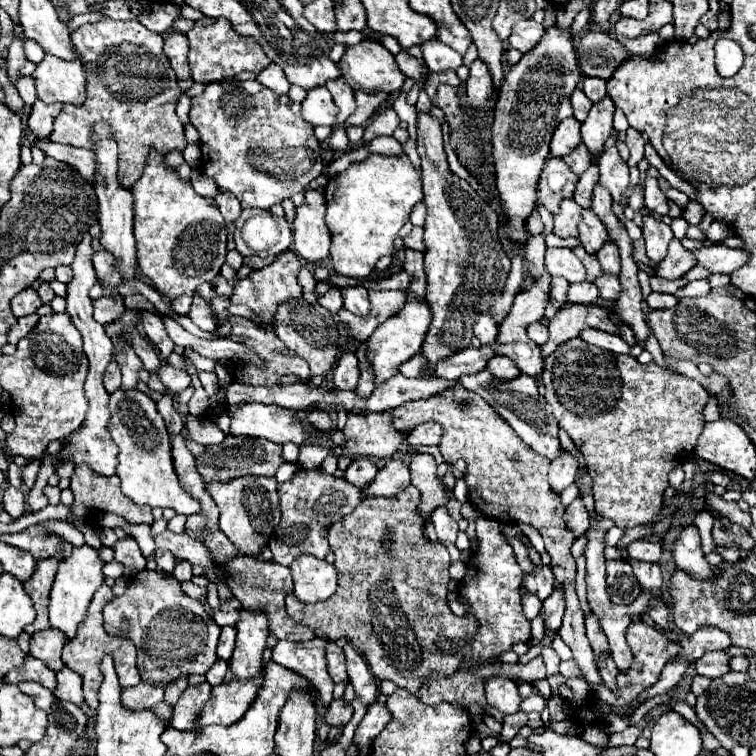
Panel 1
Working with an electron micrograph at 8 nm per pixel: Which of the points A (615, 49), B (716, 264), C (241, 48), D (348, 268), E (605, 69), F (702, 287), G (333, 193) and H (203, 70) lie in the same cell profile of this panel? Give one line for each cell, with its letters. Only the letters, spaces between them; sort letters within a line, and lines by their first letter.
A E
B
C H
D G
F

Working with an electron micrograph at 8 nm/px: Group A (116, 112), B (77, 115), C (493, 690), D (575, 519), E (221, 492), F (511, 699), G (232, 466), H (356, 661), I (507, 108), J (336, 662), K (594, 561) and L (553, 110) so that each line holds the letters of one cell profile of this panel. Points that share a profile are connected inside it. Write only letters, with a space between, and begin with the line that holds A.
A B
C F
D
E
G
H
I L
J
K

